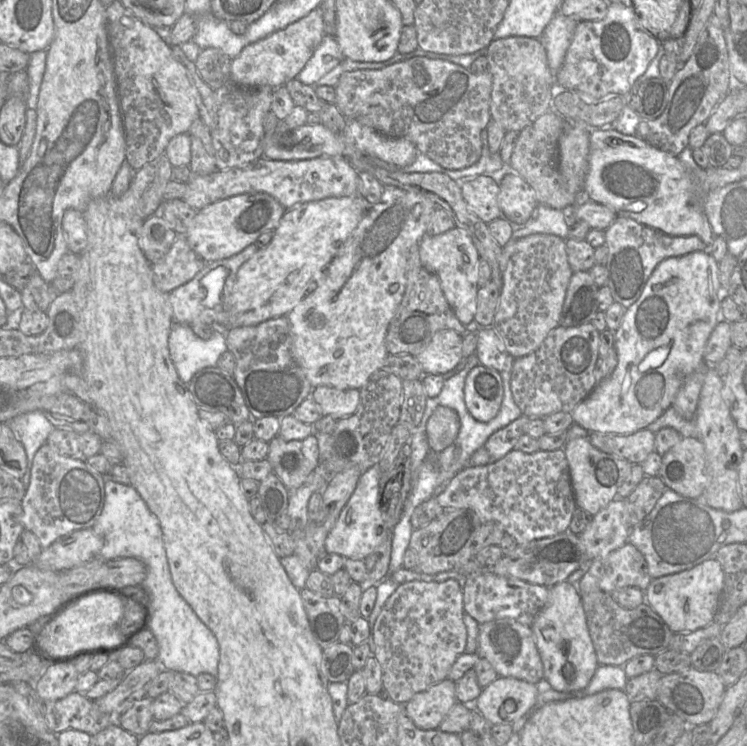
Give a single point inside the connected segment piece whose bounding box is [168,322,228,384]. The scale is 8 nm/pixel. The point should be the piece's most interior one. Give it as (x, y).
(189, 353)

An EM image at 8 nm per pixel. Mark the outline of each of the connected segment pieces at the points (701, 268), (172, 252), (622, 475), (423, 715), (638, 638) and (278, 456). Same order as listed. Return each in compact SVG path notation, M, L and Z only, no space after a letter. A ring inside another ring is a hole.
M695 251L660 262L640 297L626 309L621 325L614 332L614 347L618 356L614 372L597 383L593 391L571 411L574 424L589 433L633 434L660 417L672 406L685 380L703 366L703 352L718 323L717 313L722 299L718 262L708 251Z
M178 235L169 251L152 264L153 282L163 293L169 294L190 281L206 264L188 244L185 236Z
M589 435L567 441L563 449L569 465L575 503L594 516L617 498L618 488L629 475L633 464L624 458L598 450L590 443Z
M445 678L416 693L403 710L416 727L437 729L456 702L456 682Z
M605 592L580 594L580 597L599 665L623 666L636 656L656 656L667 650L674 633L646 602L634 609L627 609Z
M313 434L303 440L285 441L278 435L268 443L269 450L266 459L272 467L272 472L280 479L288 491L300 487L318 464L318 440Z

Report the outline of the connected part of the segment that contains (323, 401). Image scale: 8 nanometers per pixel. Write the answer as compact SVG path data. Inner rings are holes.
M321 385L313 388L311 397L320 406L323 416L331 416L337 421L356 412L360 402L360 391L340 390Z

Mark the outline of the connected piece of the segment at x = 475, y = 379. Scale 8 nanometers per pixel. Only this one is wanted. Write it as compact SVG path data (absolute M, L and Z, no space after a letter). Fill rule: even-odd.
M479 364L468 373L464 384L464 401L477 421L492 420L500 410L503 396L503 381L497 370Z

